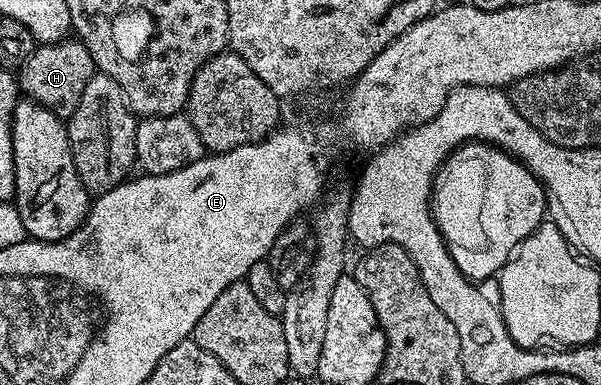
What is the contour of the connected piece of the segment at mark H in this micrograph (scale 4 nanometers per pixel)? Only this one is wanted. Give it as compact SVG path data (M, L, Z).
M67 38L61 44L35 47L32 58L28 58L28 62L22 65L16 79L27 97L43 104L57 116L68 118L74 113L76 106L80 106L80 94L84 94L84 86L88 86L95 71L92 54L88 54L82 41Z

